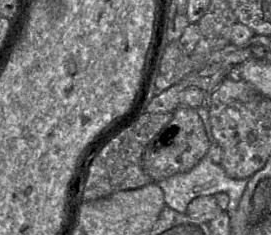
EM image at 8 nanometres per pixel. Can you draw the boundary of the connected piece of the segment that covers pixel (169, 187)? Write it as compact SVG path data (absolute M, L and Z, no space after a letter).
M208 155L190 171L177 173L156 182L164 193L164 200L171 209L186 214L188 204L199 196L224 192L229 196L228 209L240 203L248 179L233 179L221 164L214 163Z

